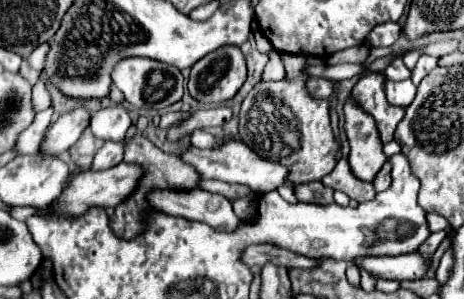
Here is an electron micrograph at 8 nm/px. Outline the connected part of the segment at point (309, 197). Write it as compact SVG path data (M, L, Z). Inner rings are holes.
M320 181L296 185L294 193L296 193L298 201L304 201L304 203L318 203L318 205L334 203L334 199L332 199L334 191L330 187L326 187L326 185L322 185Z

